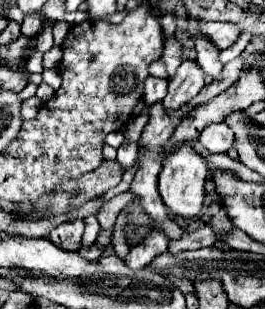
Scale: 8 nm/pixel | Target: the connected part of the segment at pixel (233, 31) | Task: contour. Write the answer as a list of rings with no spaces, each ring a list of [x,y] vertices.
[[[202,23],[200,31],[208,39],[212,39],[220,49],[230,47],[238,39],[238,35],[240,35],[236,23]]]

